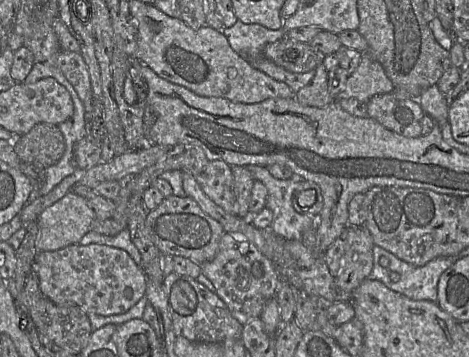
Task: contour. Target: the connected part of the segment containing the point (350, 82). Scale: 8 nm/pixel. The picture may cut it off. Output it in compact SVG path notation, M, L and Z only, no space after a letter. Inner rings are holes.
M361 52L362 58L357 70L349 76L338 99L355 98L367 102L375 95L391 93L396 89L386 75L383 66L369 52Z

